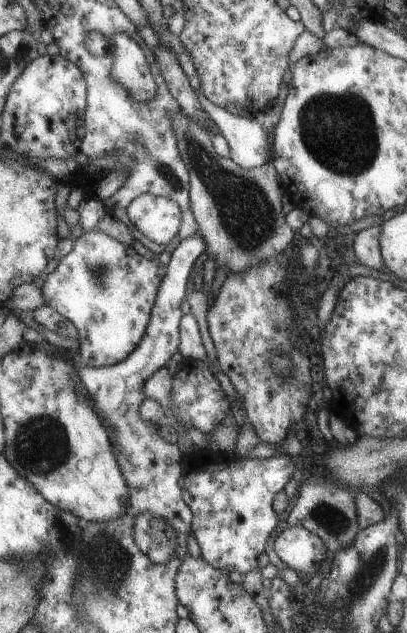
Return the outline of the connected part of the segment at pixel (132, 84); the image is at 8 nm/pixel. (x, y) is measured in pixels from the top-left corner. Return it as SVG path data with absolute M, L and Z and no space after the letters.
M117 32L109 38L110 46L122 46L122 54L116 60L126 60L126 64L113 66L111 74L115 81L121 82L137 101L152 100L157 93L158 83L150 72L146 54L134 37L127 32Z

